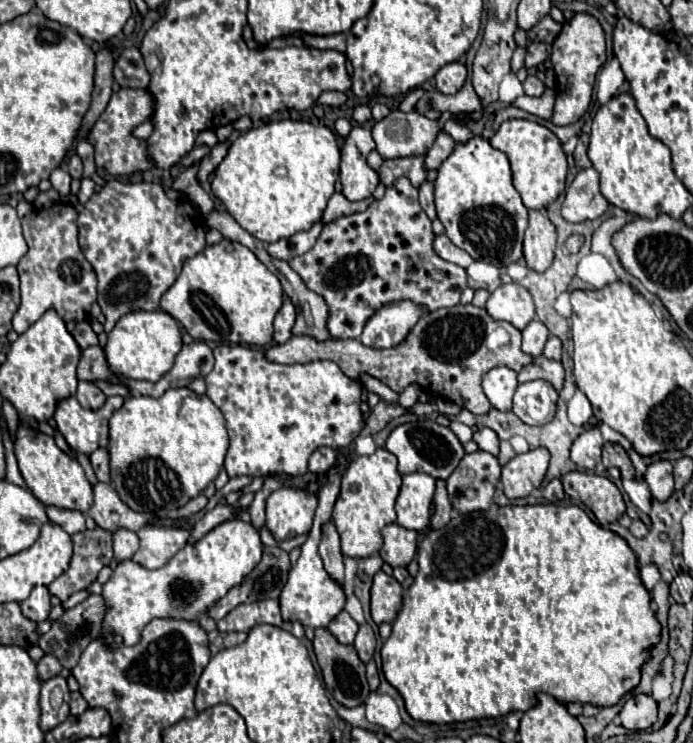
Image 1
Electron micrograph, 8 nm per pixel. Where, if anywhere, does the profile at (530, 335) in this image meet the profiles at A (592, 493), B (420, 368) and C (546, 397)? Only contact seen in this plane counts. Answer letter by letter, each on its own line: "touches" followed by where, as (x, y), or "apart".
A: apart
B: touches (521, 348)
C: apart

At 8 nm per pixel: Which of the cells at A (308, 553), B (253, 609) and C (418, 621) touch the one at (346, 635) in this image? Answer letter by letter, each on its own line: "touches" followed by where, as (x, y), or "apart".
A: touches (334, 617)
B: apart
C: apart

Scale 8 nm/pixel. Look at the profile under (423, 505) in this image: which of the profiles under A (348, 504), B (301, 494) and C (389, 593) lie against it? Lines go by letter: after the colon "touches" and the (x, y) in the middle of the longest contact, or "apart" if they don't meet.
A: touches (397, 498)
B: apart
C: apart

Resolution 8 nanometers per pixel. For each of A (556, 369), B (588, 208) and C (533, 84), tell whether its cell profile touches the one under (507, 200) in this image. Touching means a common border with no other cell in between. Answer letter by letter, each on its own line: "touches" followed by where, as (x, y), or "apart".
A: apart
B: apart
C: apart

